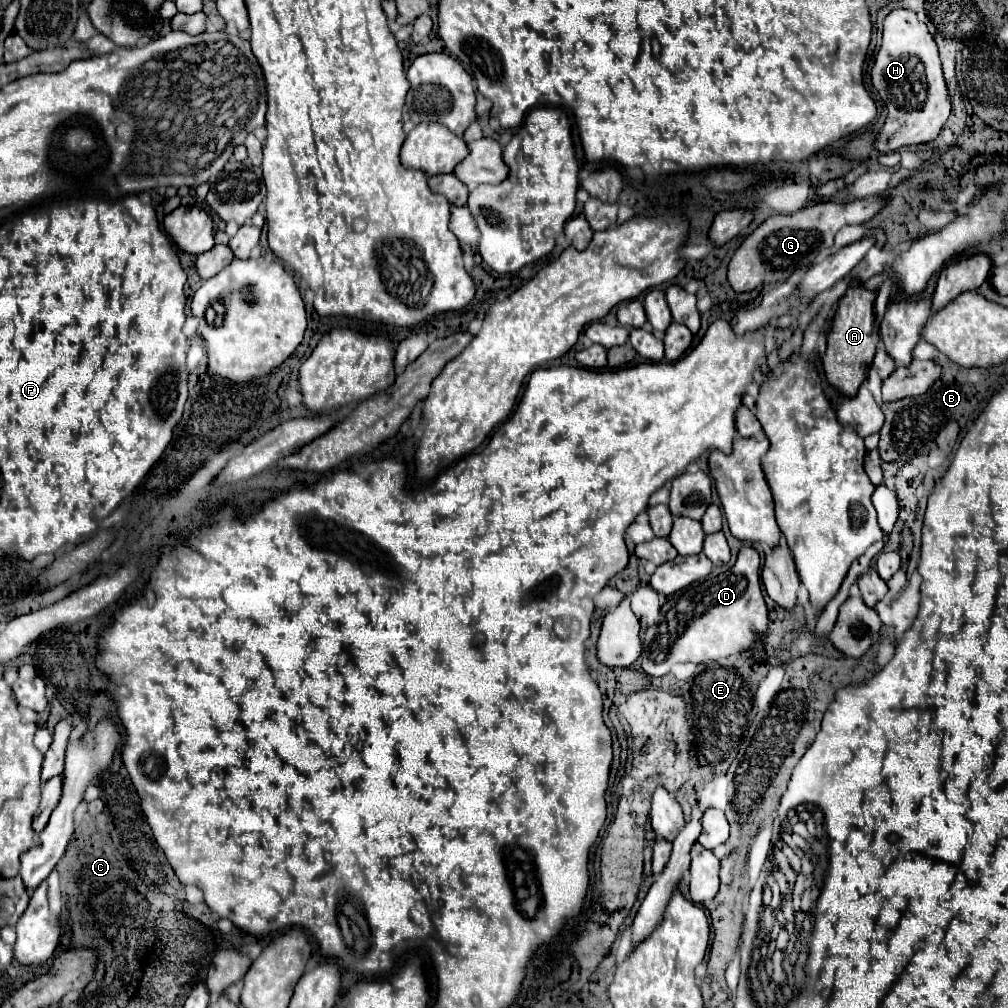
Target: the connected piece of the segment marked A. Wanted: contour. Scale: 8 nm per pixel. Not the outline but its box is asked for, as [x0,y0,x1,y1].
[823,284,879,398]

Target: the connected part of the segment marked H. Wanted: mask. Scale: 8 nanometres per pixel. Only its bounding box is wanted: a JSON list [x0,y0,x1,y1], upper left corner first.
[871,10,951,152]

